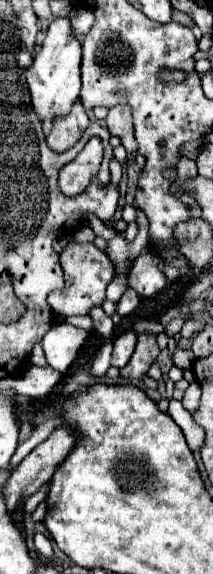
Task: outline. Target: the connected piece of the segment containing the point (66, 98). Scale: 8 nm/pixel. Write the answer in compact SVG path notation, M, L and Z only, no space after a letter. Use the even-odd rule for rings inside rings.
M56 18L46 34L46 40L36 54L32 66L26 72L32 104L40 120L50 120L70 112L80 94L80 60L82 60L82 36L74 34L70 18Z

